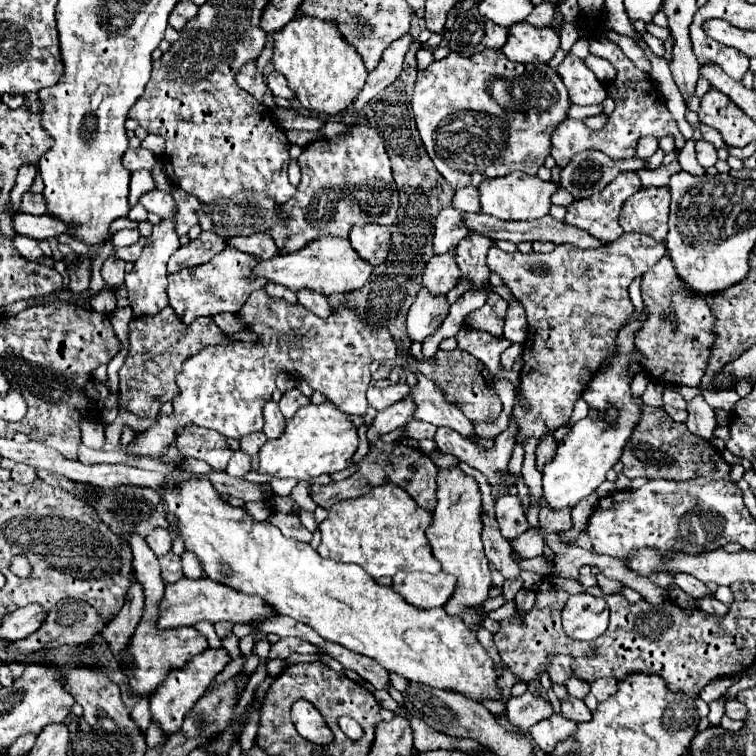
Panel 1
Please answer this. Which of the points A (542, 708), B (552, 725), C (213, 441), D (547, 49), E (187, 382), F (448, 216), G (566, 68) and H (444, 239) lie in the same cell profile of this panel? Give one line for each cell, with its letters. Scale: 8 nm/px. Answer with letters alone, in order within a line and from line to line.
A
B
C
D
E
F H
G

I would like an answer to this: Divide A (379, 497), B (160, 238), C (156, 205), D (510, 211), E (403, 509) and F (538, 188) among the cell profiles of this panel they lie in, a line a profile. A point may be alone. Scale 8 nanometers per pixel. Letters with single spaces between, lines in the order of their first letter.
A E
B
C
D F

